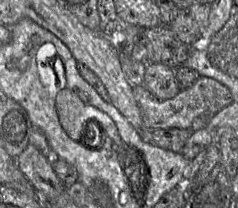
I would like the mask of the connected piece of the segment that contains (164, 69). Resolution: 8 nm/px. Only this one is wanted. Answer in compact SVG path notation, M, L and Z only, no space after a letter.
M147 64L143 85L159 100L172 99L181 91L175 69L161 64Z

